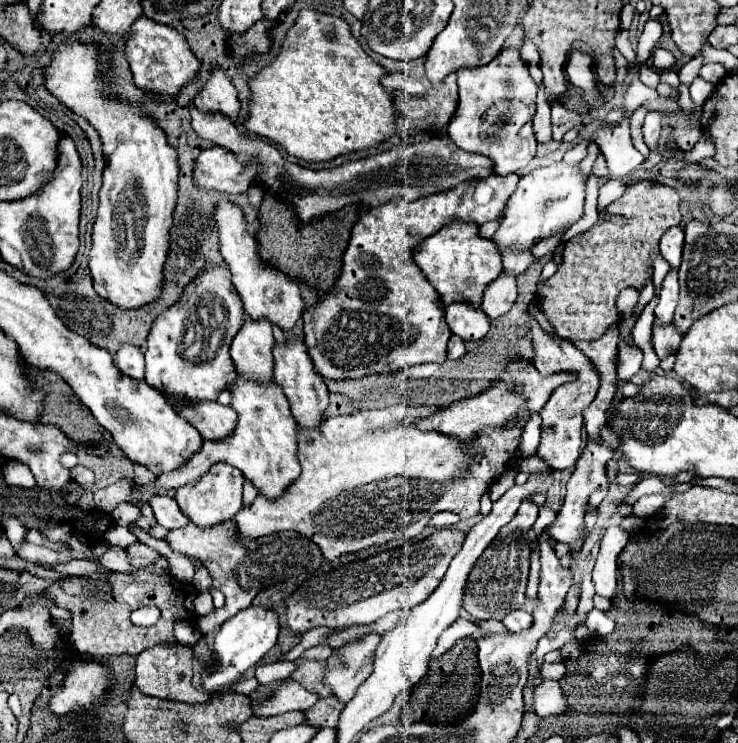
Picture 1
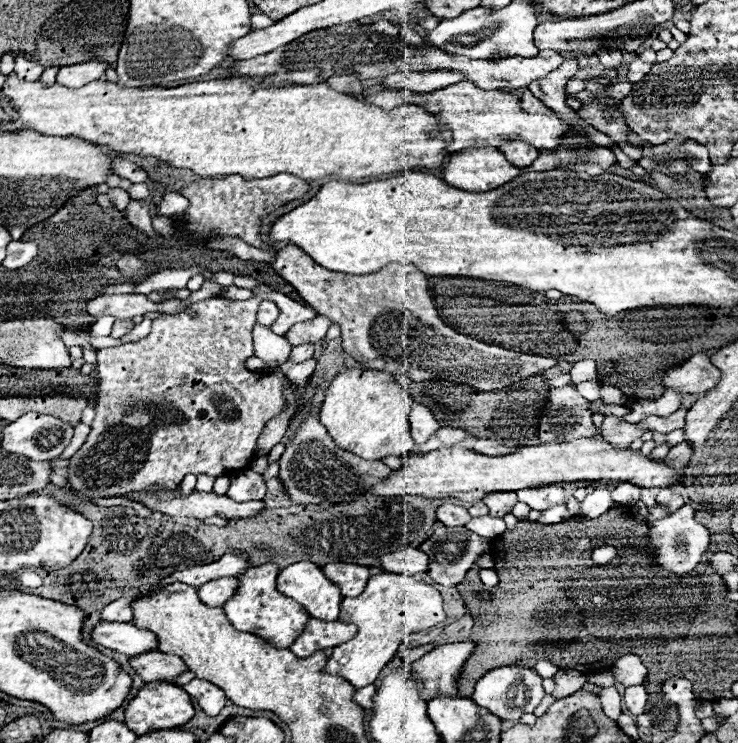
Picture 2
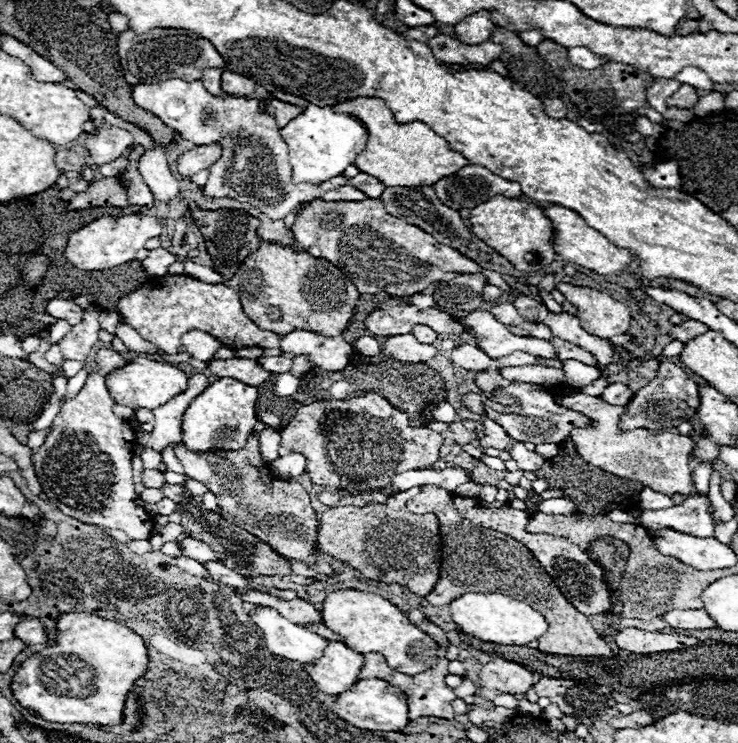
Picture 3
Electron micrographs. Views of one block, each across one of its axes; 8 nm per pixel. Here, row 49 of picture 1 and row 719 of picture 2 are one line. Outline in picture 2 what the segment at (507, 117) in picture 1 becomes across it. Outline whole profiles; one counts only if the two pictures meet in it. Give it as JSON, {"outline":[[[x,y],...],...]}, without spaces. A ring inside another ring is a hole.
{"outline":[[[502,666],[502,668],[494,668],[488,674],[484,674],[472,694],[472,700],[494,712],[496,716],[502,716],[502,720],[518,720],[522,714],[526,712],[534,712],[534,708],[540,704],[542,696],[544,696],[544,688],[542,688],[542,676],[536,674],[534,668],[526,668],[526,666]]]}

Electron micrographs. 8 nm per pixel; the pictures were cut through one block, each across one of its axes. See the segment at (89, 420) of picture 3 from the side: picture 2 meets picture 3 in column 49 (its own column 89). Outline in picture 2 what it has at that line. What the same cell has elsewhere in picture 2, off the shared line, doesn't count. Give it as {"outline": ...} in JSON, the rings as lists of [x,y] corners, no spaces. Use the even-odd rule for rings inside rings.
{"outline":[[[256,296],[250,300],[228,300],[228,298],[208,298],[202,302],[192,304],[192,310],[198,314],[198,318],[190,318],[188,314],[166,314],[166,316],[158,316],[152,322],[152,332],[138,340],[138,342],[128,342],[116,348],[104,348],[98,350],[98,378],[100,378],[100,390],[98,390],[98,404],[96,404],[96,418],[92,424],[92,432],[88,434],[88,440],[84,442],[84,446],[70,458],[70,476],[68,482],[72,486],[72,490],[82,492],[86,496],[80,496],[84,500],[90,498],[112,498],[112,496],[120,496],[120,494],[128,494],[128,492],[136,492],[136,490],[144,490],[144,488],[176,488],[182,478],[186,474],[208,474],[208,476],[222,476],[222,474],[230,474],[232,470],[242,470],[248,466],[248,460],[252,462],[256,444],[258,444],[258,436],[262,434],[264,426],[268,420],[276,418],[284,408],[286,408],[286,396],[284,396],[284,386],[290,384],[292,394],[294,394],[294,414],[292,418],[300,418],[302,414],[308,412],[310,404],[312,404],[312,396],[314,392],[326,382],[328,374],[320,372],[320,378],[308,378],[304,386],[296,386],[292,384],[292,380],[282,374],[262,374],[250,372],[244,368],[244,360],[252,356],[252,328],[254,328],[254,312],[256,312]]]}

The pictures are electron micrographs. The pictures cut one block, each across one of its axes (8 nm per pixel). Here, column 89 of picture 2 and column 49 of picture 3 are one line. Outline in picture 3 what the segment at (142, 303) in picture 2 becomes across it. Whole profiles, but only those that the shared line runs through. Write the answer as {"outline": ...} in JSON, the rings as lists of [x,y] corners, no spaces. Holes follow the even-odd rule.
{"outline":[[[54,298],[48,302],[46,312],[58,320],[66,320],[68,324],[80,324],[82,316],[84,316],[84,308],[80,308],[78,304],[70,302],[70,300],[62,300],[62,298]]]}

